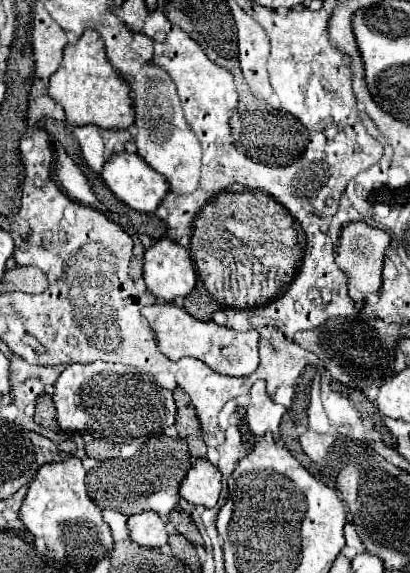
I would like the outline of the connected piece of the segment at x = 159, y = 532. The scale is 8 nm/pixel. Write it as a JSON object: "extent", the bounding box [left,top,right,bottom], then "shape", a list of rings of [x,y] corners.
{"extent":[128,511,168,547],"shape":[[[146,511],[128,517],[128,527],[132,531],[132,541],[144,547],[162,547],[168,541],[166,521],[158,513]]]}

